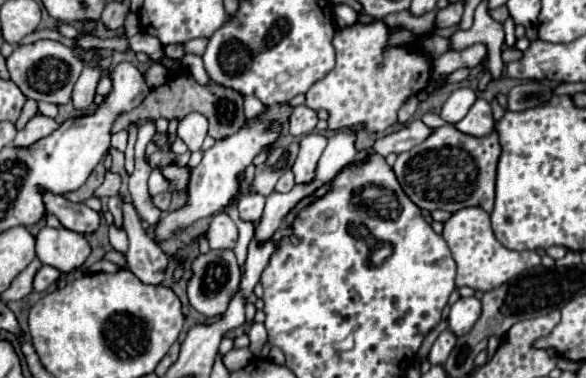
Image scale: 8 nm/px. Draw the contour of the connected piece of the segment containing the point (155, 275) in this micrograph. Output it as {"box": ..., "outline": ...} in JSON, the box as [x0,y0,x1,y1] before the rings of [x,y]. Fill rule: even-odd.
{"box":[122,199,168,285],"outline":[[[122,199],[122,211],[124,211],[124,229],[130,239],[130,247],[126,253],[130,271],[144,283],[160,285],[168,265],[166,253],[146,235],[132,203],[126,203]]]}

